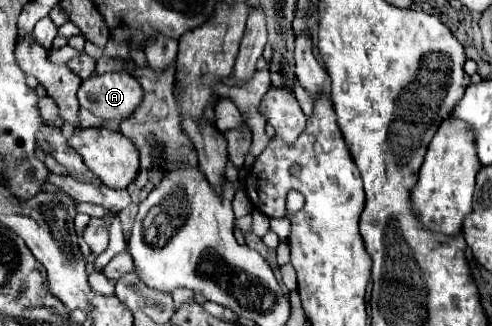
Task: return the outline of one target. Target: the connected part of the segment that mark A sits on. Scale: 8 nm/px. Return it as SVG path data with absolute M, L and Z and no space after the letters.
M121 71L121 73L105 73L105 75L97 75L97 77L85 79L81 83L81 87L79 87L77 99L79 99L79 107L81 109L87 109L95 117L99 117L105 123L107 129L117 131L121 121L131 117L131 113L141 105L143 89L141 89L139 81L133 75L125 73L125 71Z

